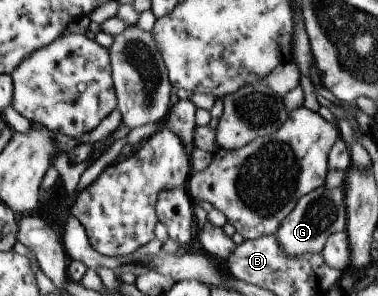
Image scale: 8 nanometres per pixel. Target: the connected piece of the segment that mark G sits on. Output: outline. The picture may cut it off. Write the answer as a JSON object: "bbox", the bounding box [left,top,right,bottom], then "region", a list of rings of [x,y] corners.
{"bbox":[274,185,346,257],"region":[[[321,185],[297,201],[297,205],[281,221],[274,234],[279,241],[277,245],[283,249],[283,253],[291,257],[303,253],[320,253],[329,235],[345,230],[346,208],[343,188],[341,185],[335,189],[327,189],[325,185]]]}

